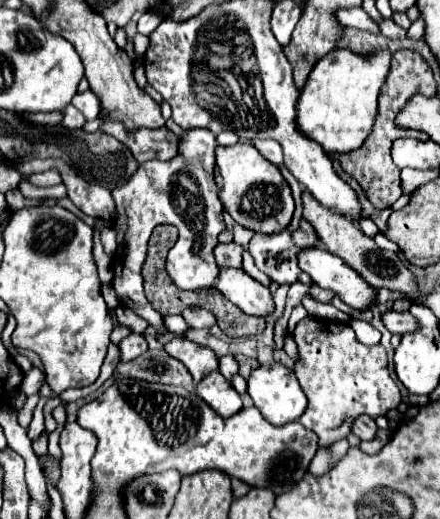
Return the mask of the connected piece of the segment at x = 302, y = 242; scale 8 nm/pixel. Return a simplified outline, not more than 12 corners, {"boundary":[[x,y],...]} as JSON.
{"boundary":[[301,221],[299,229],[291,233],[299,249],[317,243],[313,227]]}

